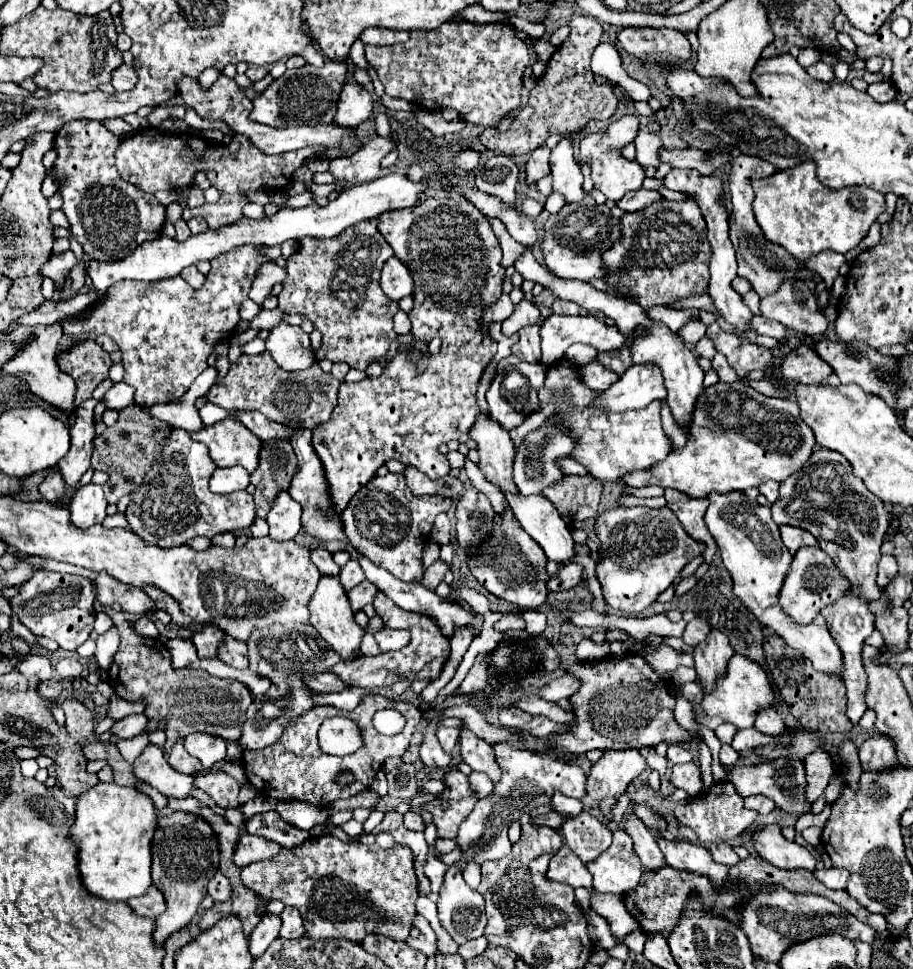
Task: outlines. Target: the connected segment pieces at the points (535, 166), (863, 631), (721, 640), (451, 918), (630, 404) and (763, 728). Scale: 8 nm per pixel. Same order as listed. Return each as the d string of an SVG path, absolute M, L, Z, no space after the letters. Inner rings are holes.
M547 146L535 149L527 160L527 182L537 182L543 176L551 173L549 158L551 150Z
M847 594L843 598L839 598L835 604L827 606L821 610L821 616L827 620L829 632L833 634L833 638L837 640L843 658L845 658L845 672L843 672L843 682L847 686L847 694L849 694L849 704L847 704L847 716L851 718L853 724L859 722L859 718L865 714L867 706L863 704L863 696L865 696L865 688L867 688L867 676L863 670L863 662L861 662L861 646L865 642L867 636L871 636L871 632L875 630L875 622L873 622L873 610L871 610L871 600L865 600L861 596L855 594Z
M713 628L707 642L695 646L695 670L699 674L699 680L703 680L703 690L711 692L715 688L715 682L725 676L727 662L733 654L735 650L731 648L727 636L721 634L717 628Z
M451 864L445 872L437 908L443 928L453 936L457 944L483 934L487 924L483 896L467 886L457 864Z
M651 362L633 364L615 384L593 398L591 408L599 408L603 412L621 412L623 408L625 412L645 408L651 402L665 398L667 390L659 366Z
M769 708L769 710L763 710L757 714L757 722L755 722L755 728L763 734L771 734L771 736L779 736L779 732L785 730L785 722L783 718L777 714L777 710Z

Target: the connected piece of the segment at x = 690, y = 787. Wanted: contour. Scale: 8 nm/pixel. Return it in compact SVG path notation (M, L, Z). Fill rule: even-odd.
M695 762L687 764L675 764L671 770L671 782L677 788L683 788L689 792L689 798L695 798L703 792L703 782L701 782L701 770Z

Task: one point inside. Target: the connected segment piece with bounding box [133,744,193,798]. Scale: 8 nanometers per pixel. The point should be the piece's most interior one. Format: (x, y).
(150, 765)

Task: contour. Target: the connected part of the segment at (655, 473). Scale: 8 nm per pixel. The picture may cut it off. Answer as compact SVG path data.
M717 382L705 388L699 396L699 406L695 406L695 422L691 422L691 434L695 434L695 438L689 440L687 446L679 452L671 450L671 454L663 462L657 462L649 470L631 472L621 480L635 488L657 484L663 488L675 488L693 498L703 498L709 492L727 494L733 490L747 490L751 486L759 488L767 480L783 482L807 462L815 448L813 430L799 418L799 406L795 402L763 396L743 382Z

